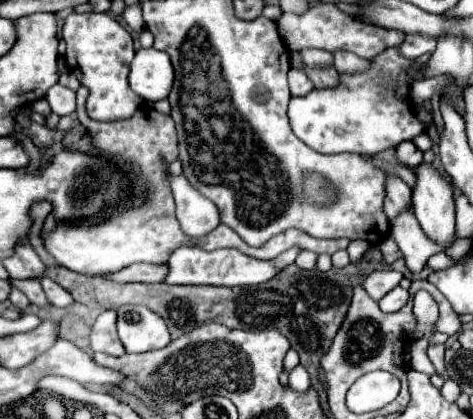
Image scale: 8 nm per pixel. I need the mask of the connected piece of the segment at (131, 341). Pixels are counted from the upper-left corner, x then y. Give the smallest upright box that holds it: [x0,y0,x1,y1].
[117,305,171,353]

